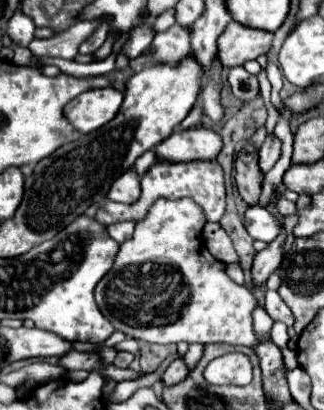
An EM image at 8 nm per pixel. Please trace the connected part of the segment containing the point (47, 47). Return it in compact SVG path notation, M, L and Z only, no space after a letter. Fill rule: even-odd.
M101 16L101 18L95 18L95 20L81 20L75 26L71 26L69 30L55 34L47 40L35 38L27 48L31 50L33 56L59 56L59 58L73 60L75 54L79 52L79 44L85 38L89 38L105 18L107 16Z

